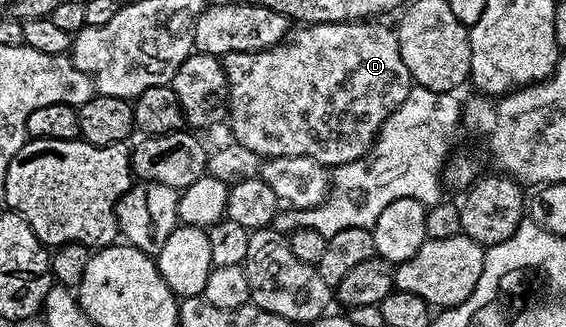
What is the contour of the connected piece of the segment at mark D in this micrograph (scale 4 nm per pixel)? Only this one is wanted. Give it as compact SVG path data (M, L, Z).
M383 21L304 24L293 29L279 46L223 55L228 81L226 122L232 125L231 137L261 159L310 156L310 160L318 160L326 168L335 168L363 158L382 124L404 103L414 85L402 60L395 29L380 22Z

